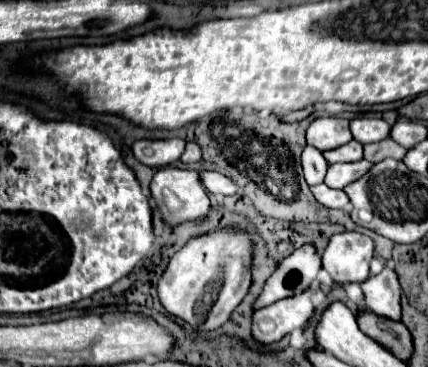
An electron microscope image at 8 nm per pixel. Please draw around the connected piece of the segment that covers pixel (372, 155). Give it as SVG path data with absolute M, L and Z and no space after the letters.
M386 138L382 142L374 142L374 144L366 144L364 146L364 158L374 162L380 162L384 158L394 158L394 160L402 160L406 154L406 148L402 148L400 144L396 144L392 138Z

